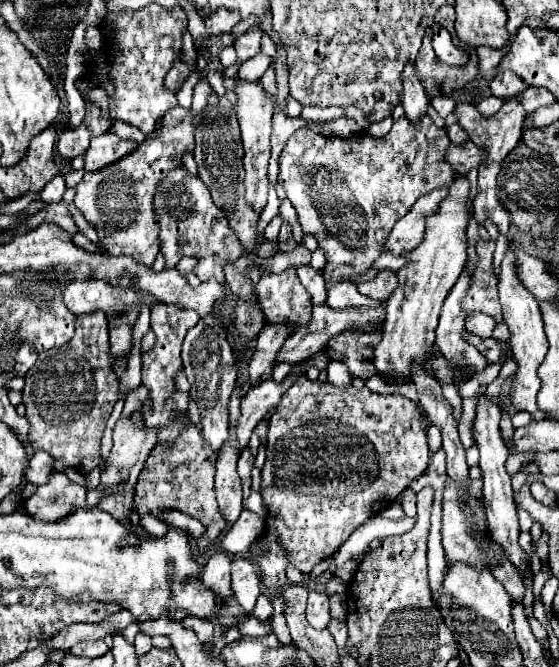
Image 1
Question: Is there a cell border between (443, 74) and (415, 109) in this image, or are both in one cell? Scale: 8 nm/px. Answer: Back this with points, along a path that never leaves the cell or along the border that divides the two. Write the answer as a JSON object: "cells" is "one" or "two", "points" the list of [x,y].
{"cells":"two","points":[[414,65],[418,78],[420,79],[420,82],[422,82],[422,84],[424,85],[424,90],[426,91],[426,94],[429,96],[429,99]]}

